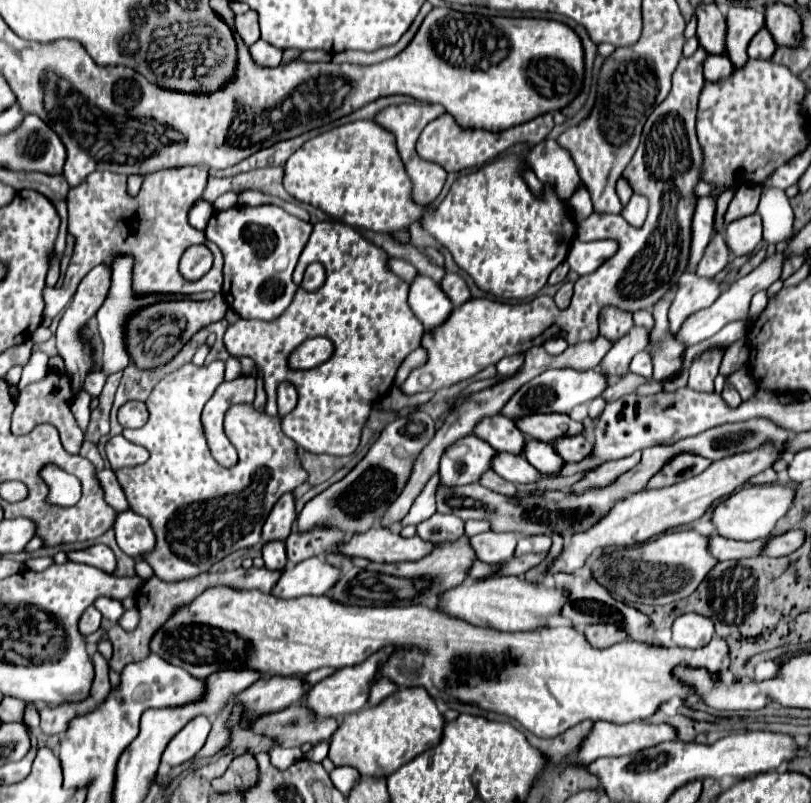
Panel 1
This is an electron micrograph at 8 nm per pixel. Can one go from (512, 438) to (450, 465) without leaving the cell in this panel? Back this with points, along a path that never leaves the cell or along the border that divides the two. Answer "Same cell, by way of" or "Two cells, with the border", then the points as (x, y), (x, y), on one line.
Two cells, with the border (473, 433), (475, 436), (477, 436), (477, 438), (480, 438), (481, 440), (488, 442), (498, 453)

